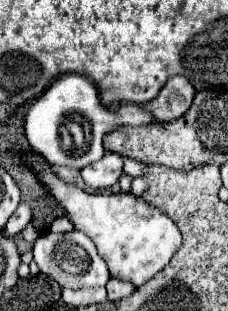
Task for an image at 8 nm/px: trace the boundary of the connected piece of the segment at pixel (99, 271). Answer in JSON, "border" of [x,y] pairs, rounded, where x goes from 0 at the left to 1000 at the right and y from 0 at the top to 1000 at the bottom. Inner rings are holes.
{"border":[[[351,743],[307,749],[202,749],[149,781],[149,839],[193,884],[228,884],[263,923],[360,929],[360,923],[456,923],[482,897],[456,833],[430,820],[412,781]]]}

